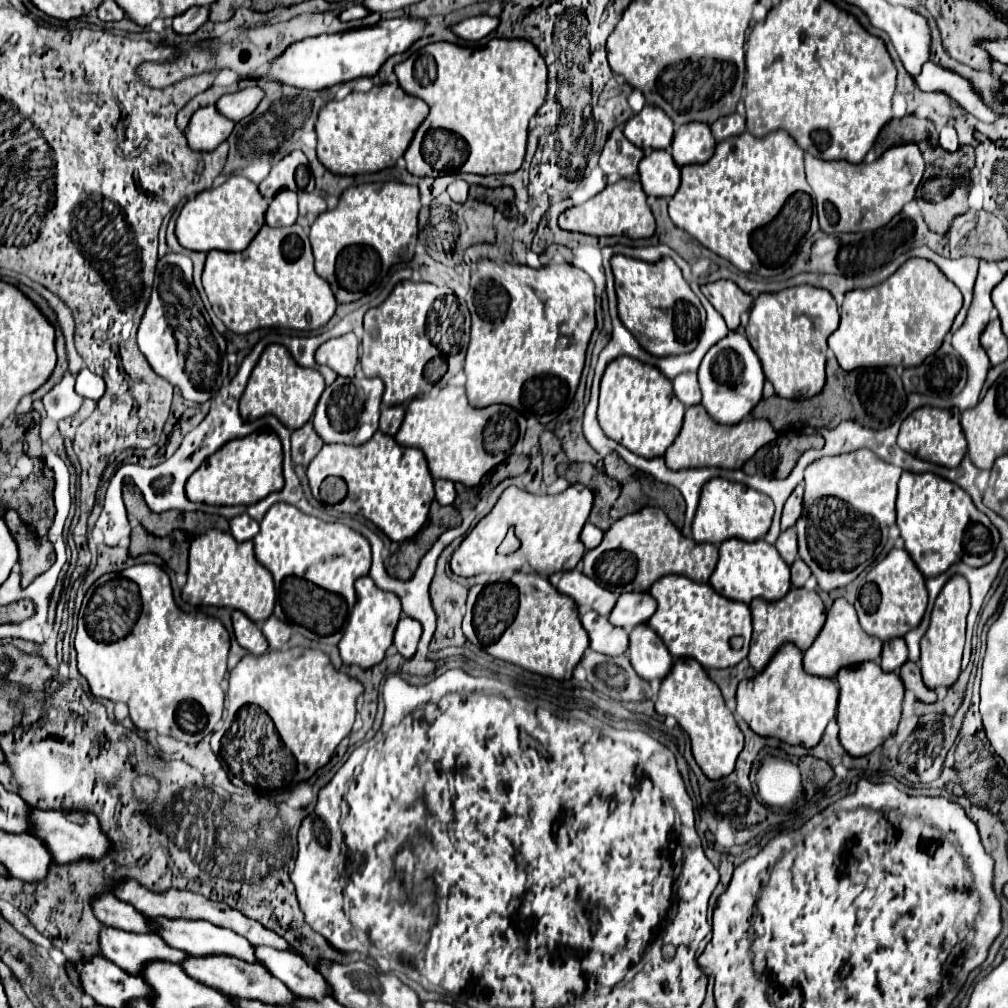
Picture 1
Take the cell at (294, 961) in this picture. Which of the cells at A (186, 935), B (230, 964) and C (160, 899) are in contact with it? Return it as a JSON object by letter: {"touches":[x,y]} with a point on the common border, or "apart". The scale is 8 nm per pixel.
{"A":{"touches":[256,955]},"B":{"touches":[280,980]},"C":{"touches":[275,948]}}

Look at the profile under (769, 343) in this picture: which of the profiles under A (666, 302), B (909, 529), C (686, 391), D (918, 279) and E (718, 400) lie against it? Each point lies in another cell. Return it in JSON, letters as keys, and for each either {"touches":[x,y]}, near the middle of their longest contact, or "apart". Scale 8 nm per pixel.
{"A":"apart","B":"apart","C":"apart","D":{"touches":[838,324]},"E":{"touches":[756,355]}}

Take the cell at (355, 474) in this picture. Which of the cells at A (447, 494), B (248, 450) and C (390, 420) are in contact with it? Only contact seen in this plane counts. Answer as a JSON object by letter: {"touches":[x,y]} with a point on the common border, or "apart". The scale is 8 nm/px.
{"A":{"touches":[433,489]},"B":"apart","C":{"touches":[386,433]}}

